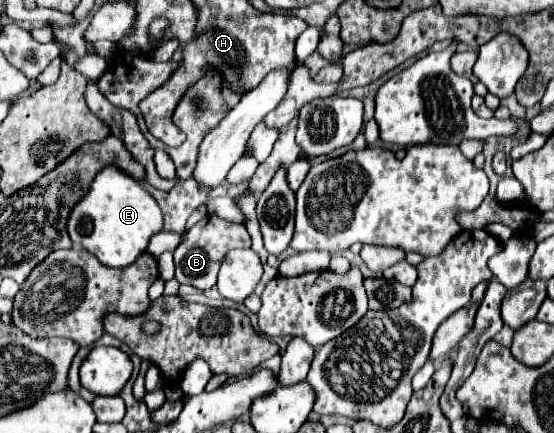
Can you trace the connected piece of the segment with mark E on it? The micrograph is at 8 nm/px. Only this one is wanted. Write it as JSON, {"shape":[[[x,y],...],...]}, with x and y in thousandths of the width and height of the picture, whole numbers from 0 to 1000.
{"shape":[[[191,383],[170,406],[162,443],[155,443],[148,467],[126,485],[126,503],[119,508],[119,536],[134,568],[159,577],[188,614],[202,619],[224,619],[238,610],[256,582],[264,582],[271,545],[289,531],[292,490],[282,462],[249,416],[220,402],[220,393],[209,393],[209,383]]]}

